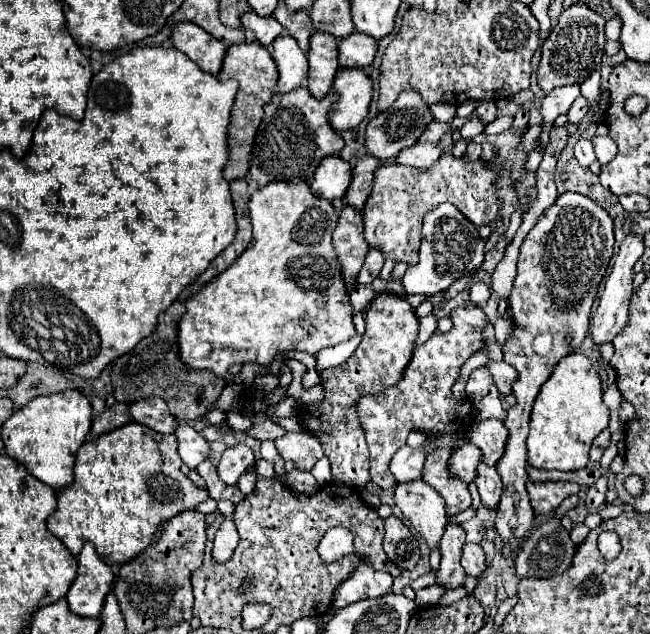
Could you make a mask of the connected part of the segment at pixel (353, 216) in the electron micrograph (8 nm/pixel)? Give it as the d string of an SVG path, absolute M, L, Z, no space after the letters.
M350 205L342 209L338 225L334 229L334 249L342 263L344 279L352 281L352 277L356 277L362 269L364 257L368 253L368 243L364 239L362 213L358 209L352 209Z

